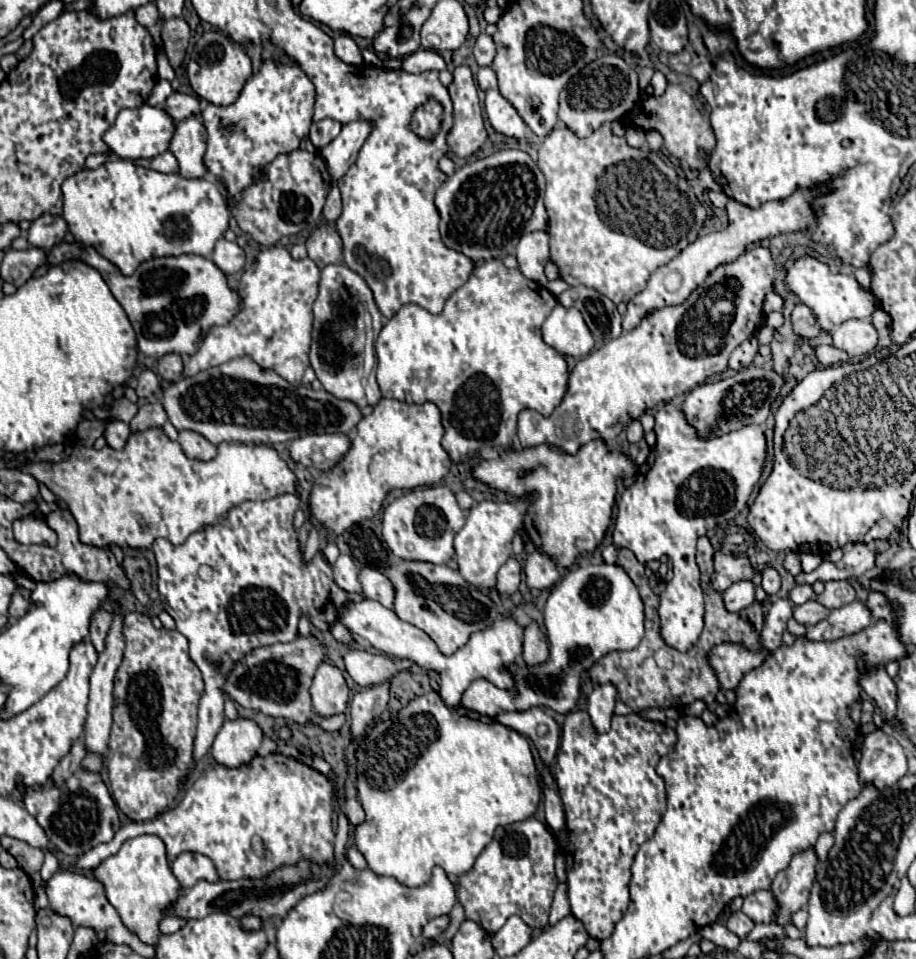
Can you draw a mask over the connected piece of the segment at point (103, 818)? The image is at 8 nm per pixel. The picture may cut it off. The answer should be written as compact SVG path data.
M79 768L63 784L55 784L53 780L49 780L47 784L33 788L25 788L21 784L21 778L17 778L17 788L11 792L9 798L19 802L39 822L39 826L43 826L51 846L67 856L77 858L91 848L109 842L121 828L117 806L99 772Z

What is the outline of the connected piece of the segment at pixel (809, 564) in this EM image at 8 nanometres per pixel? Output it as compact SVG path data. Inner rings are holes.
M810 552L801 554L801 566L805 573L815 570L823 561L822 556L811 554Z

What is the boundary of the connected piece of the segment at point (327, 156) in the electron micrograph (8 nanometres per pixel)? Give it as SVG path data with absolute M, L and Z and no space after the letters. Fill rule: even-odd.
M367 120L349 122L341 128L341 134L335 138L335 142L331 142L323 150L319 150L319 154L327 162L327 172L331 174L331 178L335 182L351 168L351 164L355 162L357 152L363 146L363 142L367 140L371 128L373 128L373 124Z

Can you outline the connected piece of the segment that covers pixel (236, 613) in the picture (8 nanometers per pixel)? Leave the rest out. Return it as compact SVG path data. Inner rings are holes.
M281 494L279 498L263 502L243 502L231 508L229 516L221 524L191 534L179 546L173 546L169 540L163 538L155 540L153 544L159 596L165 604L165 610L175 620L176 630L189 640L189 656L199 666L205 680L205 694L199 702L199 722L193 742L193 766L189 768L187 776L179 782L179 788L183 788L185 782L191 778L195 764L209 752L215 734L221 730L221 724L225 720L223 714L225 696L221 692L221 686L233 664L241 656L249 654L259 646L267 646L269 642L273 644L293 642L299 636L297 622L301 616L307 618L311 626L317 628L319 632L327 632L339 620L339 610L347 602L363 600L363 594L347 594L345 590L337 588L337 584L331 578L331 566L325 560L323 552L317 552L311 562L303 558L299 536L293 528L293 514L297 506L299 500L295 494Z

